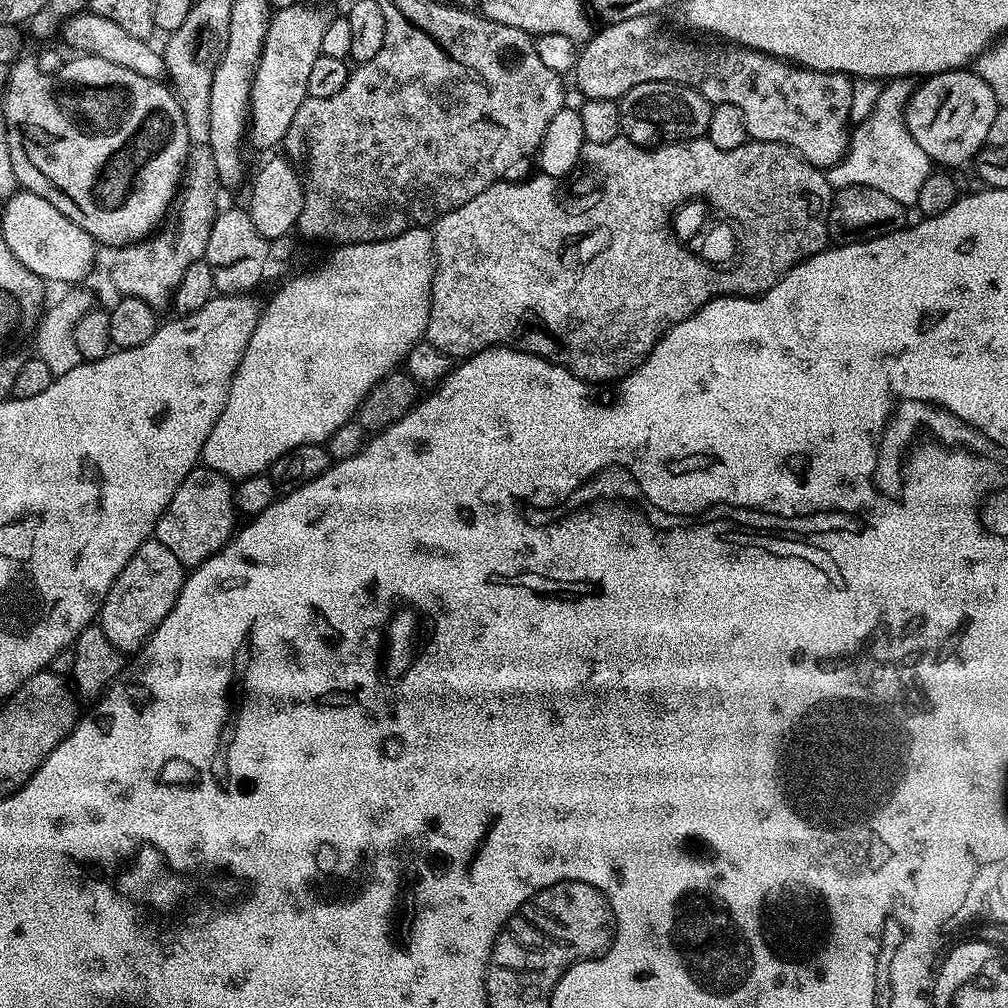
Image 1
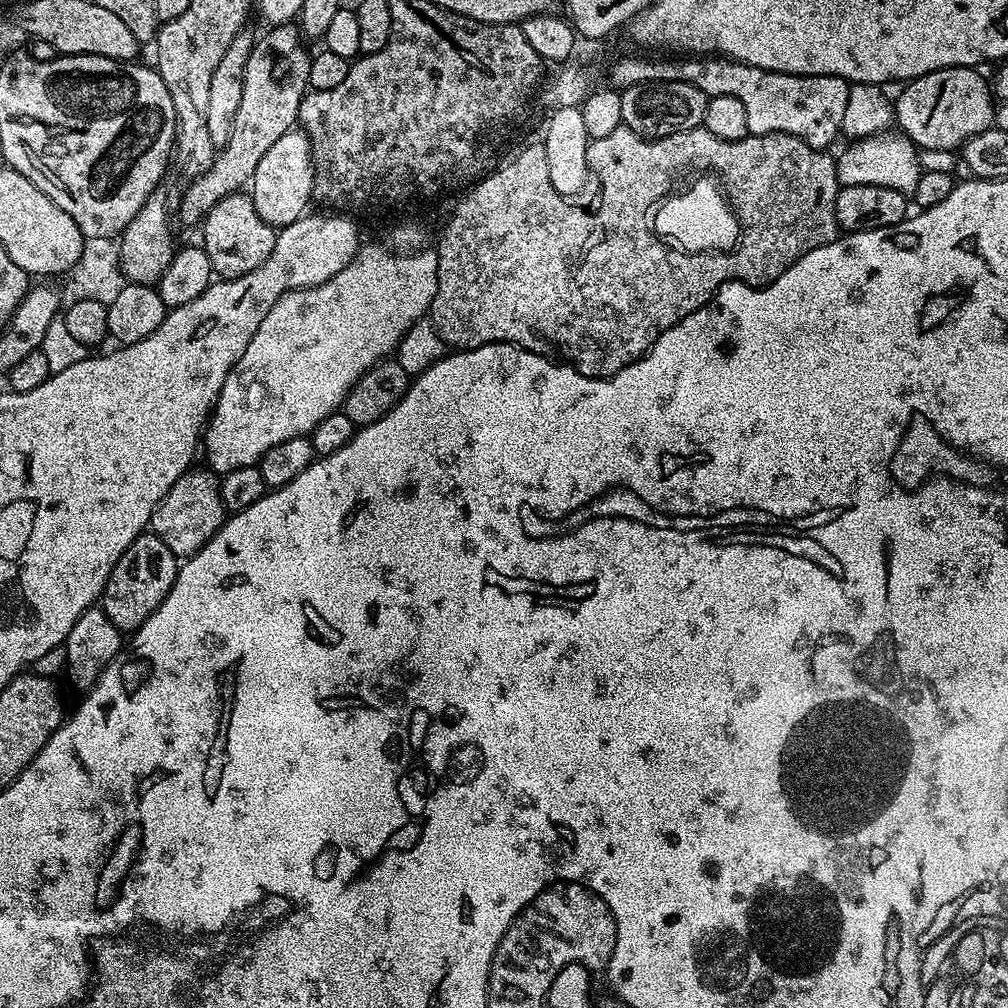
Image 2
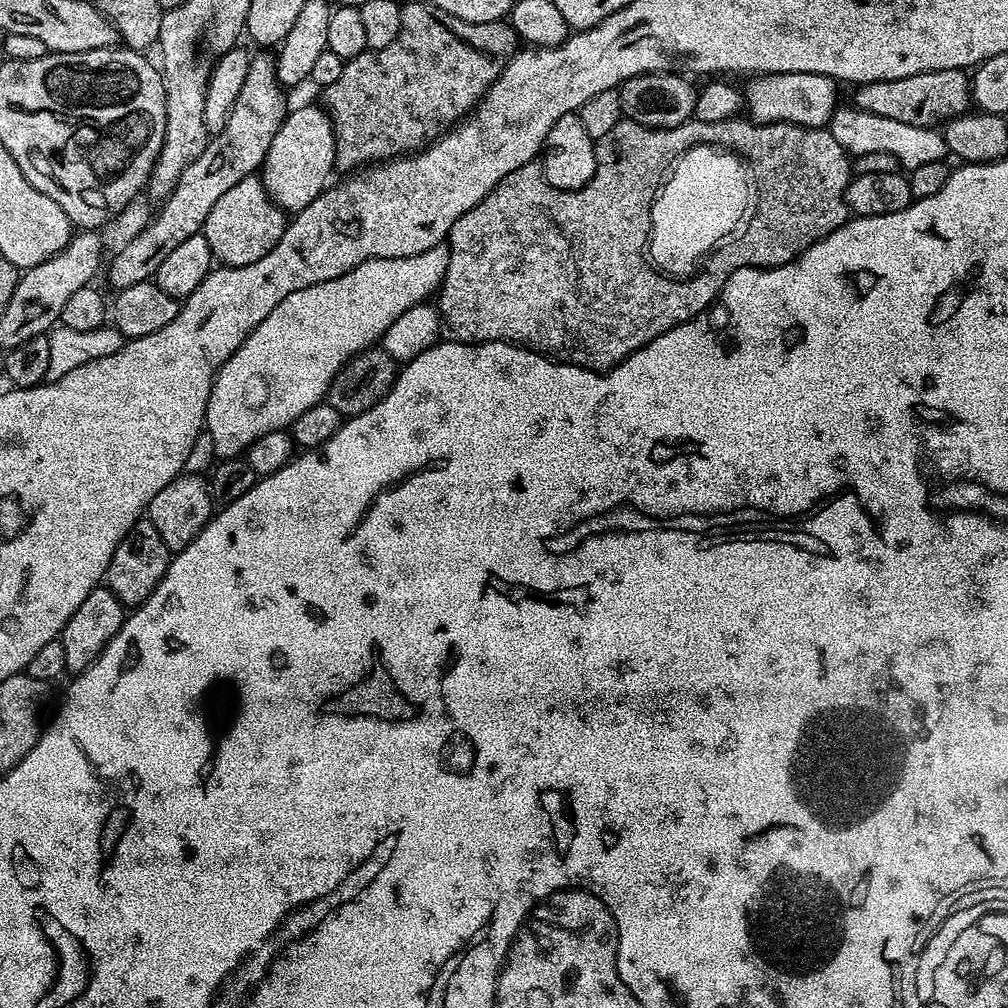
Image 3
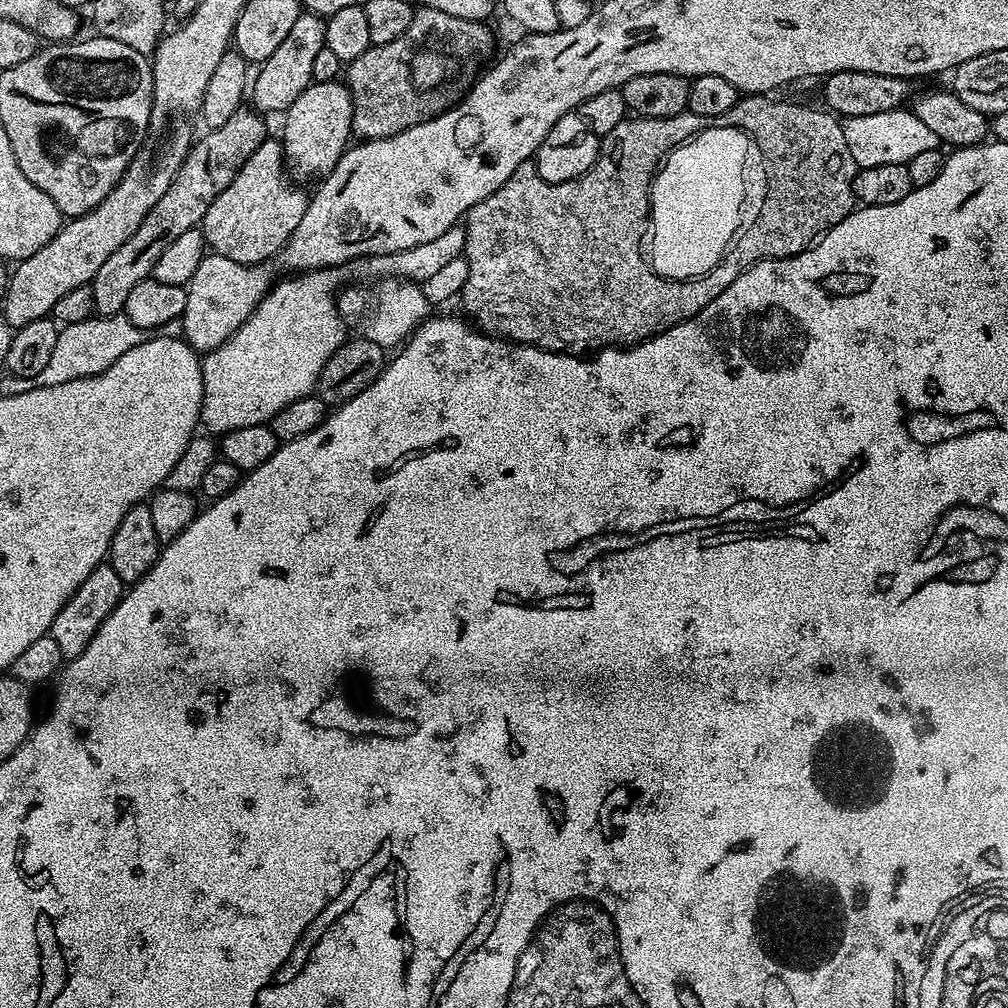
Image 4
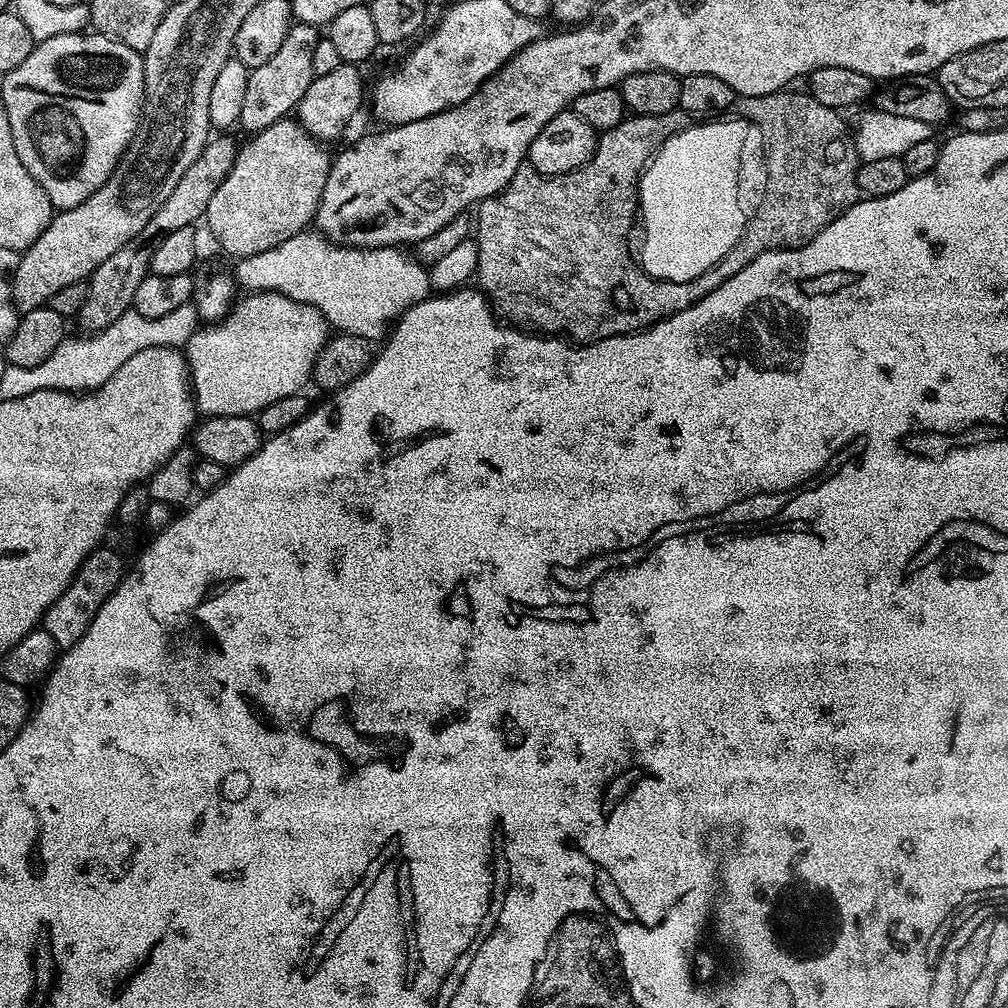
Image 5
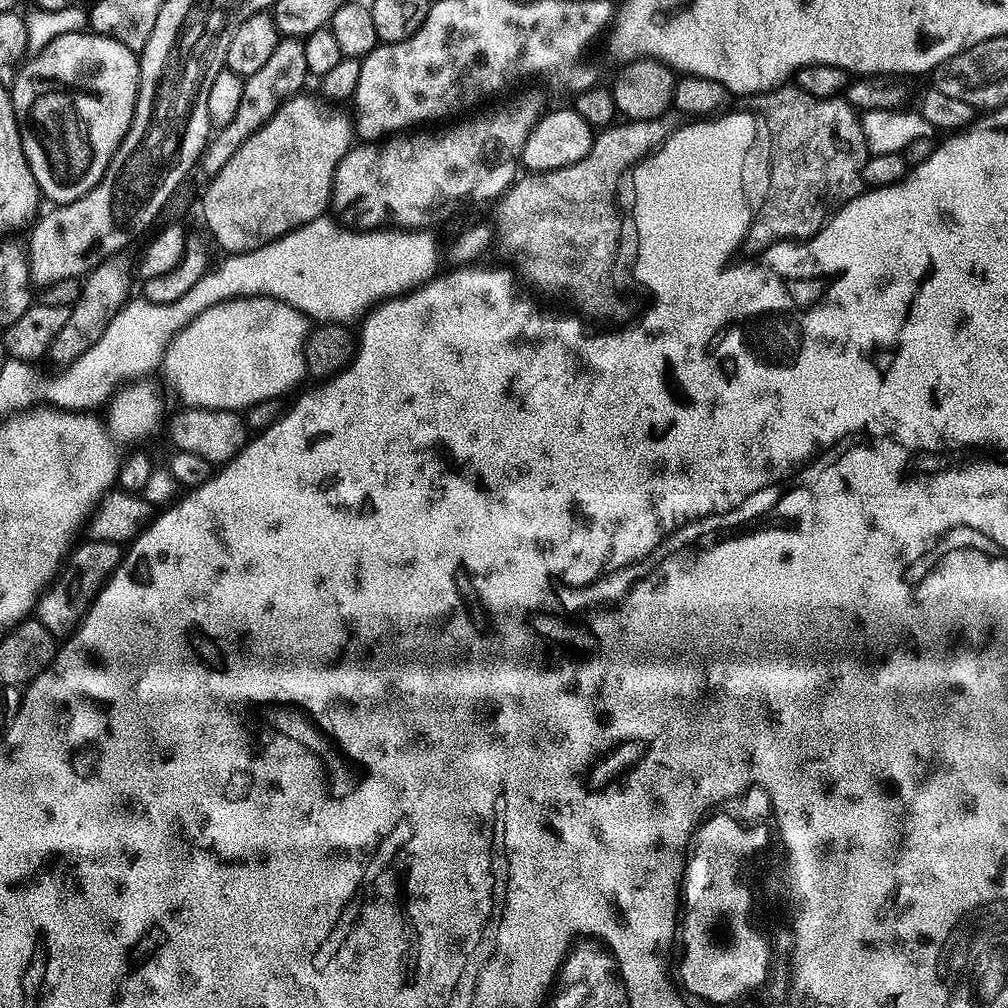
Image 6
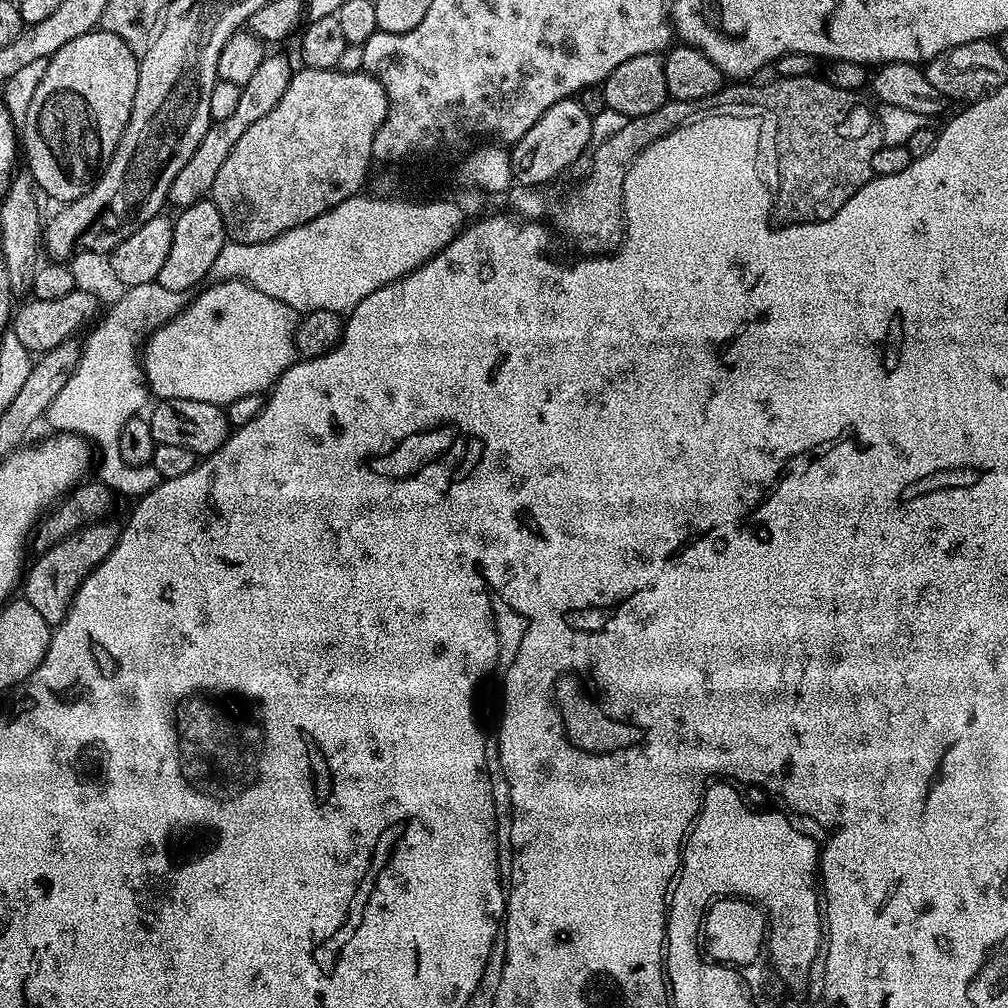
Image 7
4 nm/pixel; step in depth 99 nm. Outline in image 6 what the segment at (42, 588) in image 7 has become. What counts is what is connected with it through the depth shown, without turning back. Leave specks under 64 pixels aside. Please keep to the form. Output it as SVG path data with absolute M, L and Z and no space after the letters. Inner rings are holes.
M89 538L84 542L85 544L77 543L69 551L62 565L62 571L44 589L44 593L36 602L35 619L40 620L42 626L55 638L67 638L80 627L80 621L88 613L88 607L122 559L122 548L119 544Z

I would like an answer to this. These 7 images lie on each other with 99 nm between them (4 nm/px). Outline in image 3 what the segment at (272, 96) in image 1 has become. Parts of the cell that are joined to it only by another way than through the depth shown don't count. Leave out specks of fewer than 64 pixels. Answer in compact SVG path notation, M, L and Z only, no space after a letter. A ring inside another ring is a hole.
M253 55L248 61L248 73L246 74L246 82L242 86L242 94L238 94L224 129L215 133L209 139L206 150L202 150L202 154L198 154L198 158L194 162L190 162L190 166L186 166L186 170L180 176L180 180L176 183L172 193L161 203L164 205L161 206L160 213L153 218L152 225L149 228L142 229L113 258L112 265L108 268L108 280L113 284L113 289L129 288L143 280L152 280L158 266L162 266L162 258L166 258L166 254L170 254L170 250L174 250L174 246L186 242L186 238L201 235L210 210L214 210L214 202L218 202L218 198L222 198L222 194L226 194L226 190L238 186L238 182L242 182L242 178L261 171L266 154L270 150L270 142L274 142L274 134L278 134L278 130L290 108L290 104L284 101L284 95L286 95L285 89L276 79L275 59L271 55L269 57Z

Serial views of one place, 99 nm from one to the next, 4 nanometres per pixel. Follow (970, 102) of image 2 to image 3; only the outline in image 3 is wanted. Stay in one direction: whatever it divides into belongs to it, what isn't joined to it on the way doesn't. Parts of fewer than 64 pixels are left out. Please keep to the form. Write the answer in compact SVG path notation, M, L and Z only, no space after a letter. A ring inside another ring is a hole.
M959 68L862 84L855 92L855 107L864 108L870 114L878 114L882 118L894 118L894 122L906 122L910 126L922 128L943 125L955 116L964 115L970 108L970 80Z

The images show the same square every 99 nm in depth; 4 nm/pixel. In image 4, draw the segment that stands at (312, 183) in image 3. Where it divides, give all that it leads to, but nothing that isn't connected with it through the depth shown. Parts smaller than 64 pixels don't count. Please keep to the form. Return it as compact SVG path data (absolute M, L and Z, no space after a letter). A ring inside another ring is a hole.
M335 79L309 84L306 90L302 90L302 94L298 94L298 98L294 98L288 111L283 113L282 120L282 143L287 175L296 182L312 179L315 181L317 178L328 176L349 147L348 136L353 135L352 95L347 83Z

